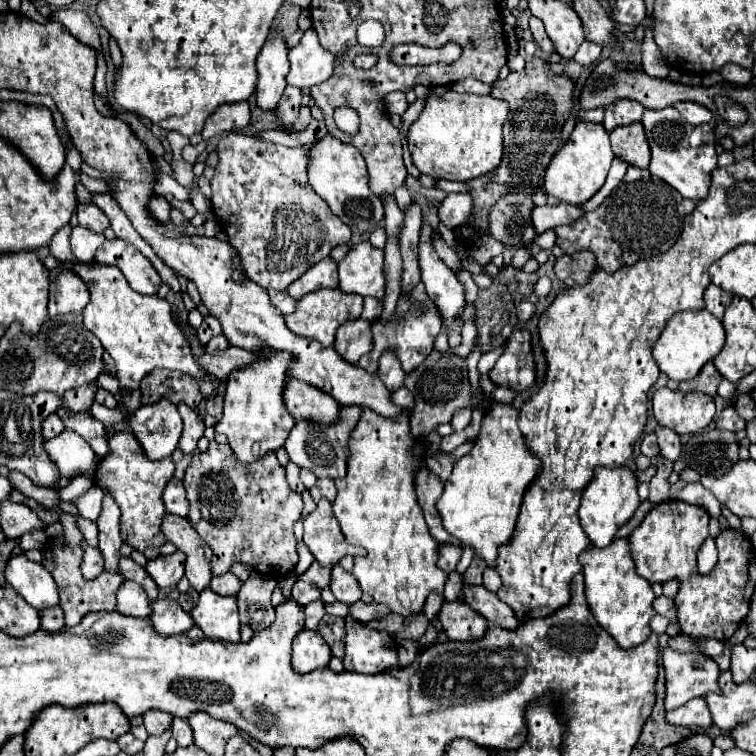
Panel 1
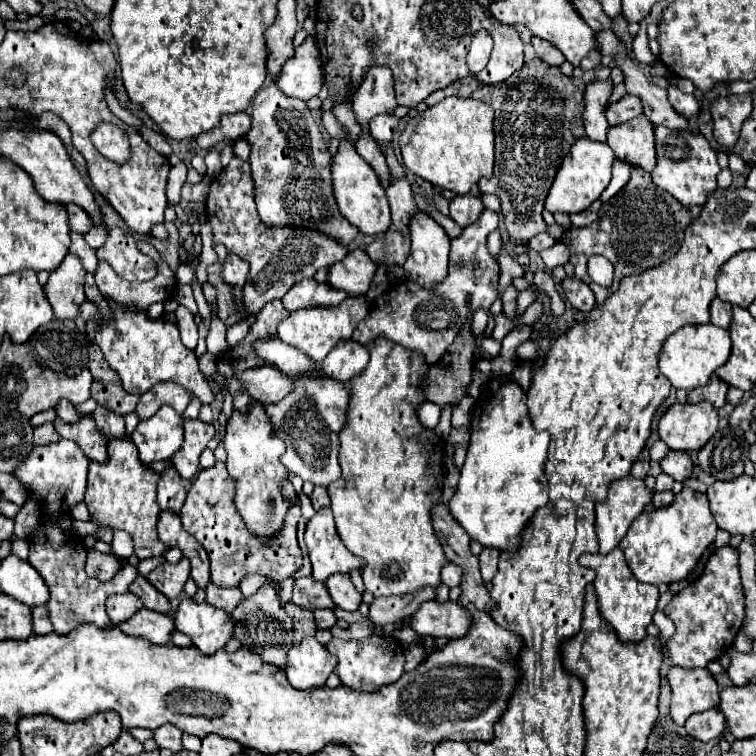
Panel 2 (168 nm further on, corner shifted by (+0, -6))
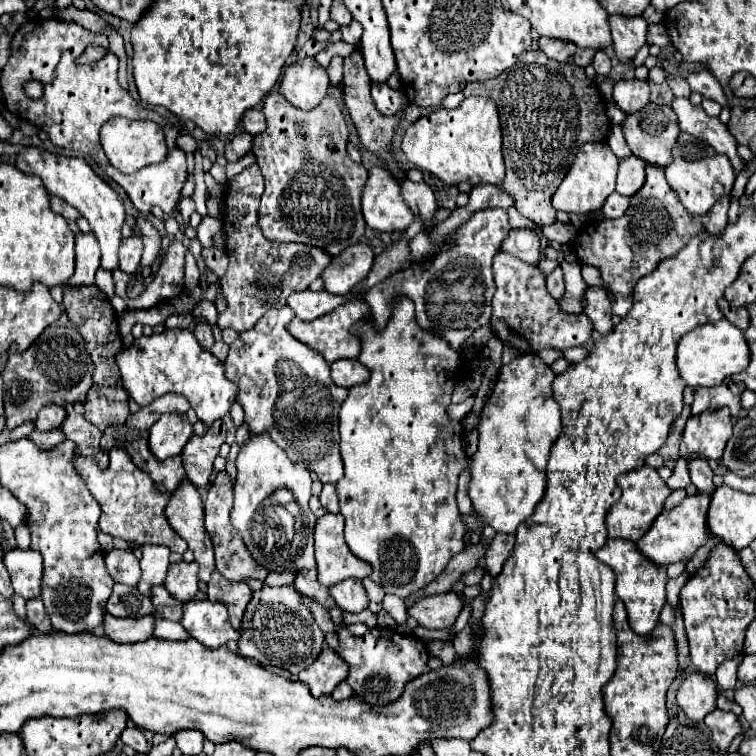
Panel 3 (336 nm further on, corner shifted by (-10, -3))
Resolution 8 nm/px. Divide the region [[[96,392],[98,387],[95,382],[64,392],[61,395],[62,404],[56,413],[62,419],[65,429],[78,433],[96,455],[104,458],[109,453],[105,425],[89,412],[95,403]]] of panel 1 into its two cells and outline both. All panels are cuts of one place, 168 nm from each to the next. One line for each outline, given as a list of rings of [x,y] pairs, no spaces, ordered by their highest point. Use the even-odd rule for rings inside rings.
[[[95,382],[76,389],[70,389],[61,395],[62,407],[67,407],[75,412],[89,412],[93,403],[95,403],[98,387]]]
[[[60,406],[56,413],[62,419],[65,429],[71,429],[82,436],[96,455],[104,458],[109,453],[105,425],[91,416],[90,412],[75,412]]]

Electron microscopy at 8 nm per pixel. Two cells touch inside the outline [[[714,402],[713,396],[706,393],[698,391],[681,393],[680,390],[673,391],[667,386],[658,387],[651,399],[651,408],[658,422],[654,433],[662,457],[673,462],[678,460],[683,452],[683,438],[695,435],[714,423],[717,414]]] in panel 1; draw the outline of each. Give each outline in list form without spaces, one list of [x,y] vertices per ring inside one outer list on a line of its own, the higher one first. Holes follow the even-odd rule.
[[[661,386],[651,399],[651,408],[658,426],[673,429],[686,438],[714,423],[717,414],[714,402],[713,396],[706,393],[681,393]]]
[[[661,426],[656,427],[654,433],[661,456],[673,462],[678,460],[683,452],[683,437],[678,436],[678,433],[675,433],[673,429]]]

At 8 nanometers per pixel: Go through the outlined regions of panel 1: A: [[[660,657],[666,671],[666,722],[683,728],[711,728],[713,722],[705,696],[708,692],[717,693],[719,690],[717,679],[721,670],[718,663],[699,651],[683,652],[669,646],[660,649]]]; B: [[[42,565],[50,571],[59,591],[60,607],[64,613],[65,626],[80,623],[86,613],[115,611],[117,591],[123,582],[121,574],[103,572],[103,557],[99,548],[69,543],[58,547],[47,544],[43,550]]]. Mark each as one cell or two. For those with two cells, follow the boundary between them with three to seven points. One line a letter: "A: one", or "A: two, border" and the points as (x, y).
A: two, border (704, 696), (695, 696), (675, 708), (665, 710)
B: two, border (84, 549), (79, 567), (81, 573), (87, 579), (92, 579), (103, 573)

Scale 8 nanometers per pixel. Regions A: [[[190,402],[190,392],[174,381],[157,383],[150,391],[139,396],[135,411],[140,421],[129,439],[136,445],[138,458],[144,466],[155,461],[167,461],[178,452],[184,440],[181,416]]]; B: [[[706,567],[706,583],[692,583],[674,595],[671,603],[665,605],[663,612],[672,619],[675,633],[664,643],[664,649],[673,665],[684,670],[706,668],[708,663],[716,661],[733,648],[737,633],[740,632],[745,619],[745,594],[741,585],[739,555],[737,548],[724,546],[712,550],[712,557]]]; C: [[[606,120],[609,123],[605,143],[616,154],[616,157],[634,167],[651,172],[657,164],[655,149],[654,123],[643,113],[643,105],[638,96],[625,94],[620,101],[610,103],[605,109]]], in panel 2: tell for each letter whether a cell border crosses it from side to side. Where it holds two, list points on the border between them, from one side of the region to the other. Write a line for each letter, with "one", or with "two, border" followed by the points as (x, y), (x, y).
A: two, border (180, 416), (171, 406), (163, 405), (152, 416), (140, 420)
B: one
C: two, border (642, 112), (624, 122), (609, 126)

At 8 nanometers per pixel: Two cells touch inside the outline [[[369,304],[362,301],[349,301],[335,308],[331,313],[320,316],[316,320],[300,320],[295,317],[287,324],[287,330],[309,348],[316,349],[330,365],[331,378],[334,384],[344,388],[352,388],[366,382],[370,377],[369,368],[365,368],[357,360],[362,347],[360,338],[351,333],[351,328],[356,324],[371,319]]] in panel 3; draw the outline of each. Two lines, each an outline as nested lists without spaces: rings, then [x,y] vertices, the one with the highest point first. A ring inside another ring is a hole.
[[[349,301],[342,304],[342,306],[335,308],[331,313],[320,316],[316,320],[300,320],[295,317],[287,324],[287,330],[309,348],[316,349],[328,362],[332,364],[335,360],[343,358],[357,359],[362,347],[360,338],[357,338],[351,333],[351,328],[356,324],[371,319],[371,309],[369,304],[362,301]]]
[[[343,358],[329,365],[332,381],[337,386],[352,388],[366,382],[370,377],[369,368],[365,368],[357,359]]]

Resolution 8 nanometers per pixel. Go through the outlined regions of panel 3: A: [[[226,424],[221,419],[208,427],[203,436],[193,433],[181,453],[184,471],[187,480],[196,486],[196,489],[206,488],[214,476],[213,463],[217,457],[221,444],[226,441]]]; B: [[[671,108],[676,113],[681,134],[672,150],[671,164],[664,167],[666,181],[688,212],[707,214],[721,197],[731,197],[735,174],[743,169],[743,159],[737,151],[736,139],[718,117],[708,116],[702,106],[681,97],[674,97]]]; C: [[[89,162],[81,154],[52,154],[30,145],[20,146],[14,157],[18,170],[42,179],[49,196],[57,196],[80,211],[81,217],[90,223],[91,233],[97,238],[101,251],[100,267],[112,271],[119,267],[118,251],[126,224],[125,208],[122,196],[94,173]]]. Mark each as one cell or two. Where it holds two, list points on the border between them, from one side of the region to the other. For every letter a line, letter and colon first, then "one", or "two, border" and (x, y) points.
A: one
B: two, border (681, 132), (696, 135), (719, 153), (723, 153), (731, 162), (735, 173)
C: one

